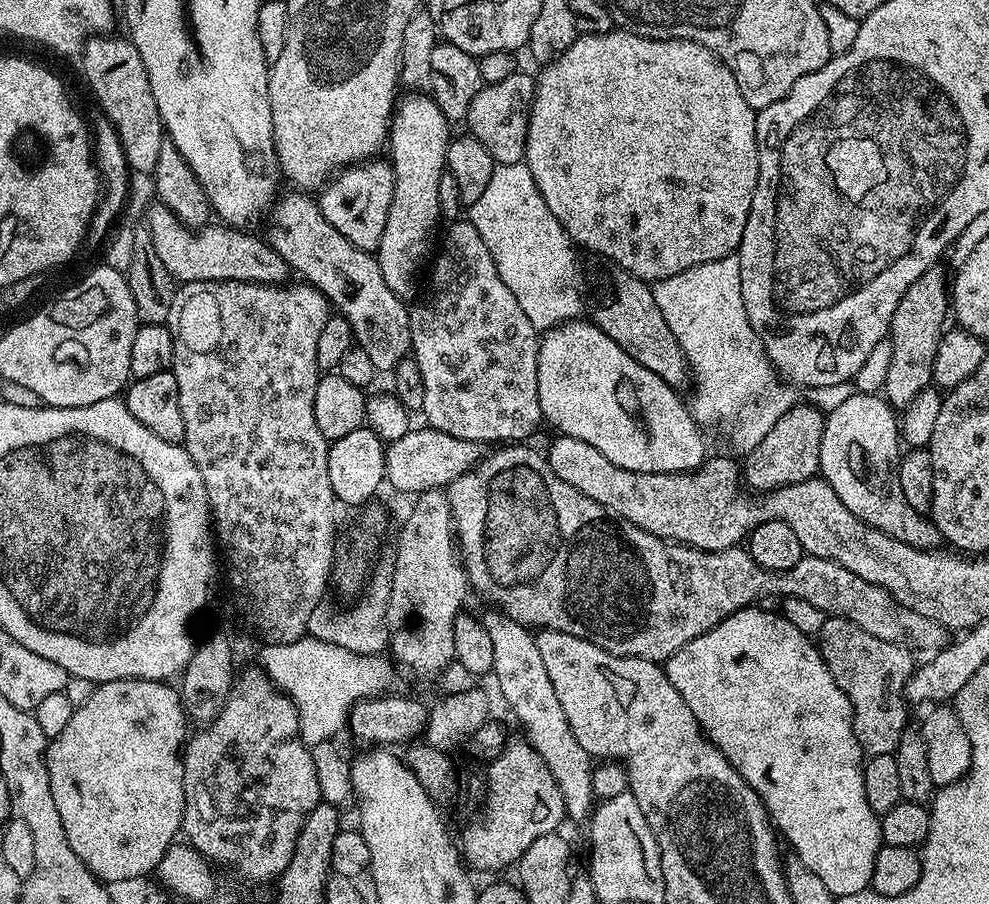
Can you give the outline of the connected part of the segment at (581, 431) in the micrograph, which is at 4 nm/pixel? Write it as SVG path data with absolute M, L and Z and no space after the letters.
M584 318L565 320L564 323L557 324L555 328L547 329L539 337L539 341L538 402L544 420L547 423L552 423L557 428L555 431L559 435L579 438L580 441L587 442L590 446L594 446L594 450L598 450L598 454L604 455L611 464L618 466L622 470L634 470L635 472L694 472L704 463L706 459L704 436L700 433L699 426L696 425L697 417L693 415L690 408L690 413L688 413L687 406L676 397L679 396L677 389L670 387L666 382L662 382L662 378L658 378L658 374L654 374L654 370L646 370L646 366L634 362L634 358L630 358L630 354L626 354L626 350L622 350L622 346L618 346L618 342L614 342L614 338L606 335L597 324L591 323Z

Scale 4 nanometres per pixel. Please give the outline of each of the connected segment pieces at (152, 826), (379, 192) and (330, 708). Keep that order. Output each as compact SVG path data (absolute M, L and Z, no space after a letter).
M115 680L96 687L94 694L90 694L87 702L73 711L70 722L63 728L62 734L53 736L47 741L46 759L50 794L54 798L54 806L60 815L62 830L66 830L66 842L70 842L70 850L74 850L78 858L82 858L84 865L100 881L111 885L114 882L122 882L139 876L147 877L155 873L163 855L181 835L184 822L184 761L182 759L182 749L186 743L184 720L186 721L184 701L181 700L179 691L171 683L163 680Z
M373 158L363 164L353 164L333 175L318 192L318 203L326 222L342 234L354 246L364 252L375 253L382 242L382 230L386 230L386 217L390 214L390 202L394 202L394 170L387 159Z
M309 636L293 643L264 644L261 649L259 667L295 702L300 736L310 748L335 739L345 729L348 713L358 700L380 698L391 689L394 664L384 654L356 655Z

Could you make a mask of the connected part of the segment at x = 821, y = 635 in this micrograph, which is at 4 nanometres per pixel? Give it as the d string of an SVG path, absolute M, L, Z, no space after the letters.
M828 616L825 619L818 633L818 647L824 665L830 670L834 682L838 682L838 690L842 690L842 694L846 694L846 698L850 700L852 729L865 757L895 753L905 728L910 724L908 720L910 708L906 703L904 687L914 671L913 653L894 642L882 642L882 638L874 638L874 634L866 634L862 626L854 626L854 622L841 616Z

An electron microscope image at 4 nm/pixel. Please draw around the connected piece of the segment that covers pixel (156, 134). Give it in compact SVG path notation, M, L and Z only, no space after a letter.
M116 35L94 36L84 43L82 49L84 76L88 79L88 84L92 87L97 102L100 103L99 111L108 116L109 122L117 130L129 169L133 173L151 174L154 166L158 166L158 150L162 150L162 142L166 139L164 124L160 121L158 114L158 102L154 102L154 90L150 90L150 78L146 74L146 66L142 66L142 54L138 54L131 39L125 38L123 35L121 35L122 37Z

